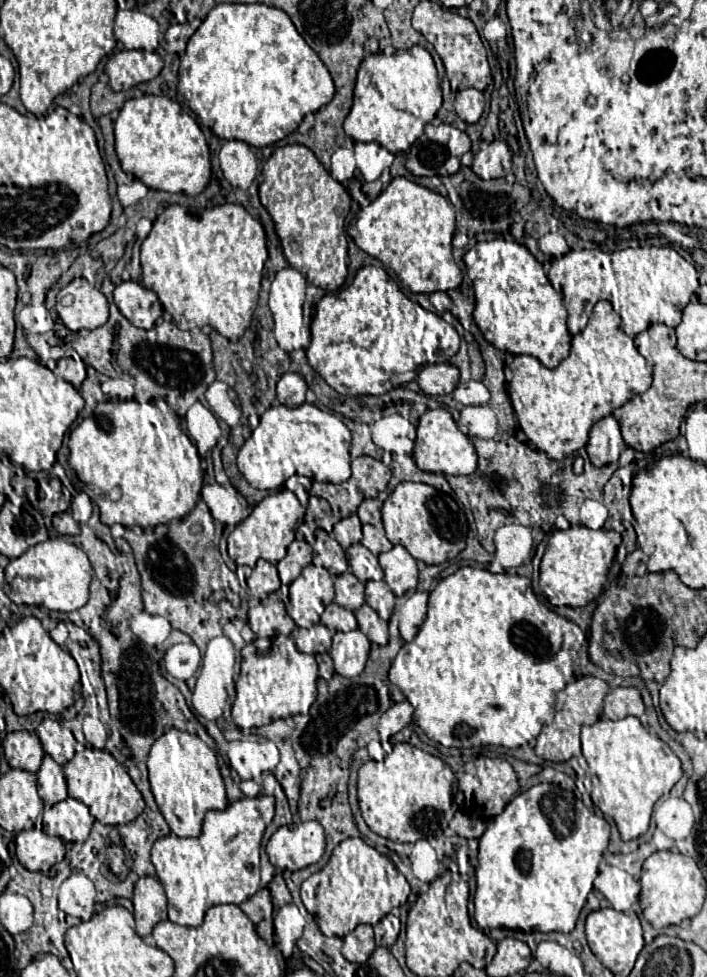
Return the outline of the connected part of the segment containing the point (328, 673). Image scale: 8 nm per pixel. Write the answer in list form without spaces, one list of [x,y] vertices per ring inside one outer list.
[[[319,653],[319,655],[315,655],[315,659],[317,659],[317,665],[319,665],[319,677],[329,681],[333,677],[333,673],[335,673],[331,657],[327,653]]]

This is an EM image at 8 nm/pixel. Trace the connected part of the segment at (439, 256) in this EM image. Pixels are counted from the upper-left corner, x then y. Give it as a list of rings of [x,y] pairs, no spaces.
[[[395,177],[375,201],[357,213],[347,233],[365,253],[389,265],[413,293],[449,291],[463,281],[461,269],[451,255],[451,239],[455,233],[455,209],[451,201],[409,179]]]

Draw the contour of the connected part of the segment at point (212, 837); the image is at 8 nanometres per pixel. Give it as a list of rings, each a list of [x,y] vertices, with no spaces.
[[[259,795],[253,799],[239,799],[223,811],[209,811],[199,837],[183,839],[171,833],[155,841],[151,861],[157,869],[157,879],[167,893],[167,917],[171,923],[199,927],[207,909],[223,903],[241,905],[259,891],[261,840],[273,813],[273,797]]]

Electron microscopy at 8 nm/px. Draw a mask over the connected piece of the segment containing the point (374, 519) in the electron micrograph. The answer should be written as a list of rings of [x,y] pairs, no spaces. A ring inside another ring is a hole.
[[[365,499],[357,509],[357,515],[359,515],[361,523],[381,527],[381,505],[383,503],[379,499]]]

